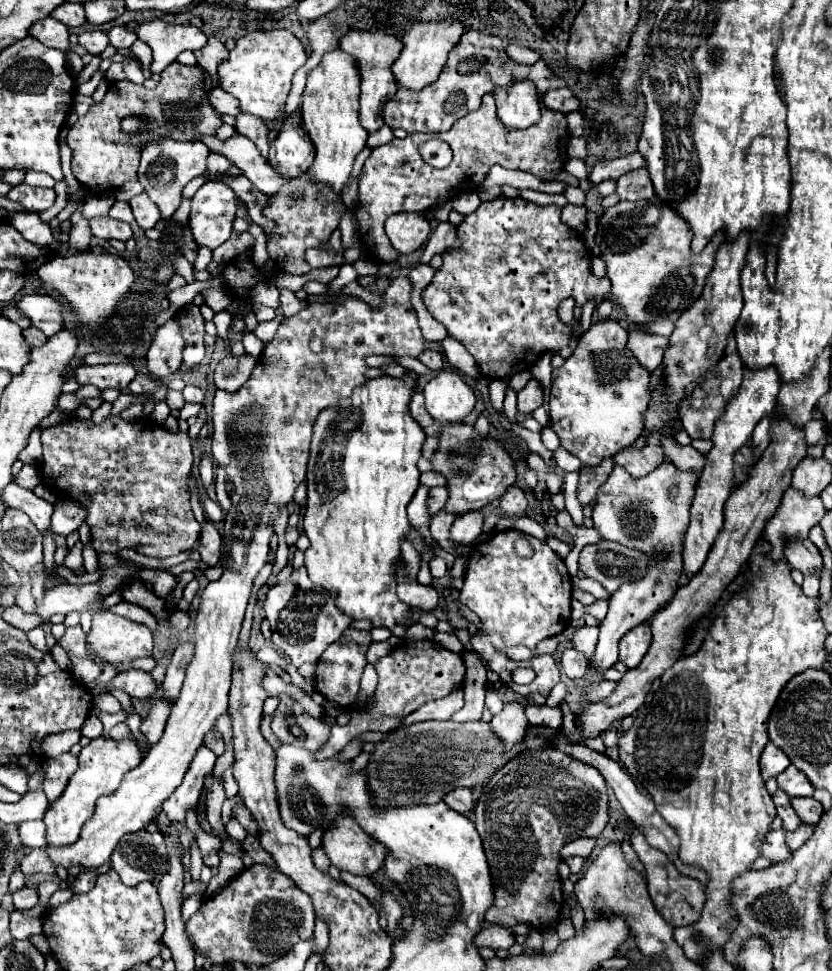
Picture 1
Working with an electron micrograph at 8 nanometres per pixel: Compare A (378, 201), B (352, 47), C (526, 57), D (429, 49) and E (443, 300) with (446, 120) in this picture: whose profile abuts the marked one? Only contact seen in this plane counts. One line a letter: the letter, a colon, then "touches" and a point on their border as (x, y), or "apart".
A: touches (470, 111)
B: touches (385, 104)
C: touches (515, 60)
D: touches (440, 71)
E: apart

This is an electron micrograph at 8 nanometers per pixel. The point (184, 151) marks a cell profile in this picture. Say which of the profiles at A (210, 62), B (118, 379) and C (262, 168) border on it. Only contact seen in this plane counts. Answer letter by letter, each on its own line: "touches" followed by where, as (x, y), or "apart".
A: apart
B: apart
C: touches (205, 144)

